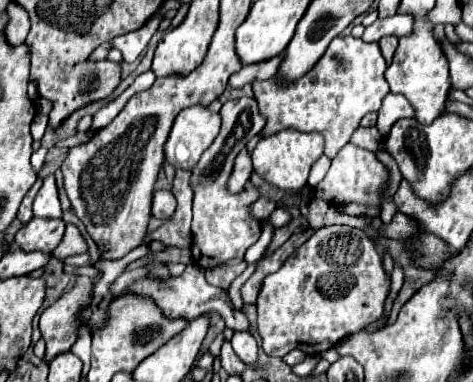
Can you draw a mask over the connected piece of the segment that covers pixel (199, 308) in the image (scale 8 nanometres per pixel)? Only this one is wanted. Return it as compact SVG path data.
M193 262L187 264L185 272L181 276L167 276L167 278L161 278L161 276L153 276L153 274L147 274L145 278L141 280L135 280L127 290L125 294L139 294L139 296L147 296L151 298L157 308L167 316L167 318L185 318L187 322L191 322L193 318L205 314L205 312L219 312L227 324L227 328L231 328L233 332L237 330L251 330L251 324L247 320L247 316L239 310L235 310L231 306L231 300L227 296L227 290L223 288L217 288L217 286L211 286L207 280L205 280L205 270L201 266L195 266Z

